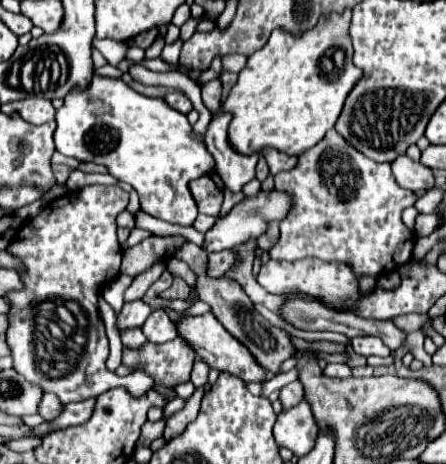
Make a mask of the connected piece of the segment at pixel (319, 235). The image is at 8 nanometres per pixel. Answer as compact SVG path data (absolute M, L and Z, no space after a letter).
M331 130L311 150L305 150L293 170L277 174L275 188L293 198L293 208L281 222L281 238L271 248L273 260L301 260L307 256L325 262L337 260L349 264L357 276L377 276L381 272L393 272L413 258L411 254L415 246L415 234L403 224L401 210L405 206L413 206L417 196L411 190L399 188L389 164L377 164L371 158L363 156L353 146L349 146L335 130Z

